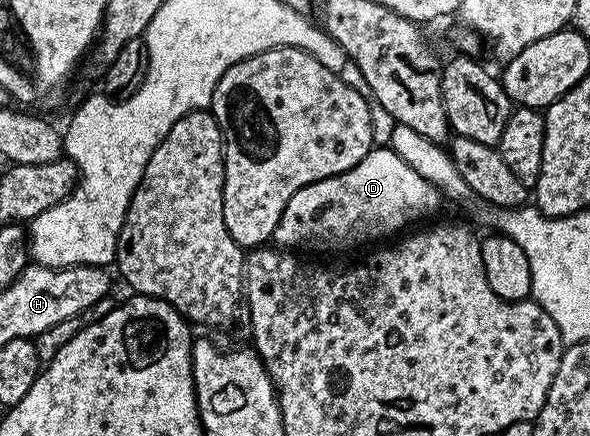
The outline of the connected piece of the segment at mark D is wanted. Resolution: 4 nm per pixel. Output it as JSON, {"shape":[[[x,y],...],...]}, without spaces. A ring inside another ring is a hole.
{"shape":[[[374,147],[357,165],[350,167],[350,171],[339,173],[337,177],[315,181],[299,189],[290,203],[286,203],[271,240],[285,251],[300,251],[303,245],[308,249],[348,249],[363,241],[376,241],[379,237],[388,236],[391,238],[407,230],[411,221],[420,221],[423,217],[430,216],[439,207],[440,201],[442,202],[440,190],[418,175],[391,147]]]}

